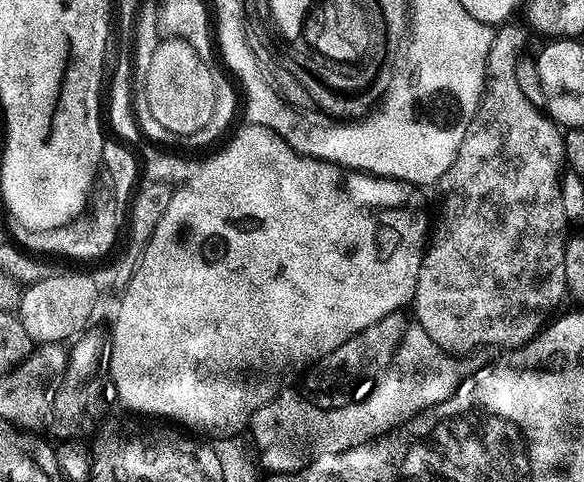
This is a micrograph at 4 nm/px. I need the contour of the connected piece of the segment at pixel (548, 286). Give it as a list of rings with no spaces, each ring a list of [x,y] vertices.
[[[505,23],[500,26],[494,32],[493,38],[491,39],[491,51],[487,51],[487,63],[485,64],[485,89],[481,92],[481,102],[479,107],[475,111],[475,115],[471,119],[471,123],[467,127],[467,135],[463,135],[463,143],[459,143],[459,151],[455,155],[455,159],[451,163],[451,167],[447,167],[447,171],[441,176],[440,181],[436,182],[435,190],[437,189],[437,217],[435,213],[435,220],[431,225],[431,232],[427,237],[427,244],[425,247],[425,254],[421,260],[421,266],[419,267],[419,279],[417,280],[417,286],[415,287],[415,295],[411,302],[411,309],[417,312],[415,317],[416,324],[423,327],[424,331],[427,331],[427,335],[431,337],[439,345],[439,347],[445,350],[448,354],[454,355],[469,355],[474,351],[482,347],[496,347],[501,351],[508,351],[510,349],[516,349],[519,345],[526,345],[527,342],[533,340],[542,329],[545,328],[547,322],[550,320],[553,308],[561,301],[561,296],[566,296],[567,290],[565,287],[565,272],[563,271],[563,259],[565,258],[565,243],[567,240],[567,222],[565,220],[563,199],[561,198],[561,179],[563,176],[563,158],[565,155],[565,139],[562,130],[559,128],[556,121],[552,121],[548,115],[543,112],[542,106],[531,103],[531,99],[527,99],[527,95],[523,95],[523,90],[520,89],[518,81],[515,79],[515,67],[517,66],[517,59],[519,54],[522,52],[521,49],[525,45],[525,33],[526,30],[519,26],[513,25],[514,23]]]

